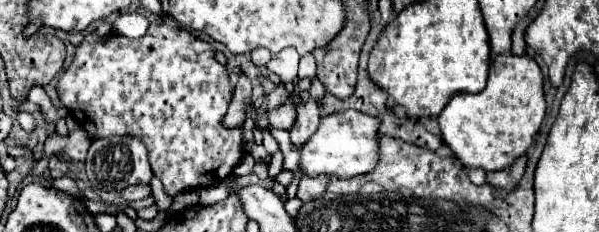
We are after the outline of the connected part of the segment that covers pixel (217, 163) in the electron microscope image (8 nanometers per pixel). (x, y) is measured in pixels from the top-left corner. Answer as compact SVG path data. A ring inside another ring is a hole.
M149 24L149 30L143 38L139 40L129 40L129 38L123 38L123 36L117 36L117 34L111 34L107 38L97 38L95 34L89 34L71 66L67 68L67 72L59 78L59 84L57 84L57 90L59 90L59 98L63 102L63 106L67 106L71 110L71 114L77 118L77 122L81 124L81 128L87 130L87 134L91 138L109 138L109 136L115 136L115 134L135 134L135 136L141 136L145 140L145 146L149 150L149 164L153 168L153 174L163 182L163 188L169 196L175 196L179 192L185 192L187 188L207 188L207 186L217 186L221 184L235 168L235 164L241 160L243 156L243 144L241 144L241 128L235 128L235 130L225 130L221 126L221 120L227 112L227 106L231 102L231 82L229 82L229 76L227 76L227 70L223 64L219 64L215 58L213 58L213 48L199 40L197 36L193 36L189 30L185 28L169 28L165 24Z

